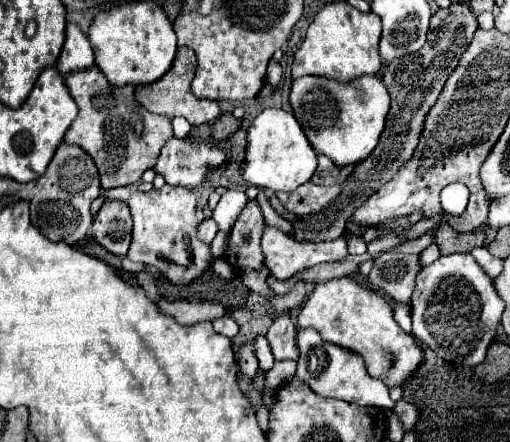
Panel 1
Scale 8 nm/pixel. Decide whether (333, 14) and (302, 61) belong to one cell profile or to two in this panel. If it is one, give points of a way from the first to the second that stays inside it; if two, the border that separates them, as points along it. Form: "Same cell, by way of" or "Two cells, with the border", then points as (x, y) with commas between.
Same cell, by way of (323, 40)

